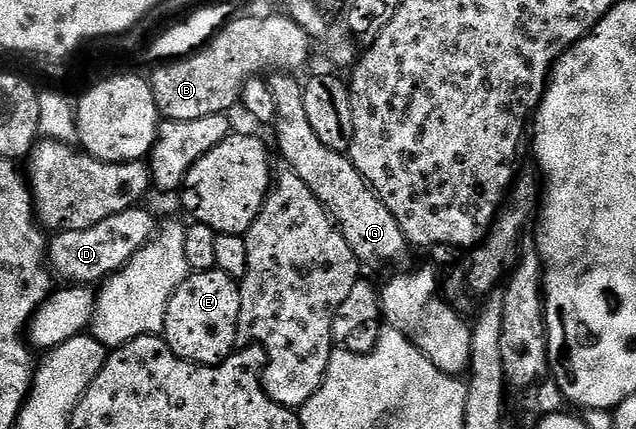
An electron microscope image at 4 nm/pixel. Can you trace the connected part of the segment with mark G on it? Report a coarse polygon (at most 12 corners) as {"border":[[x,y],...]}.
{"border":[[291,74],[268,84],[286,167],[360,261],[395,264],[400,224],[350,157],[329,150]]}

